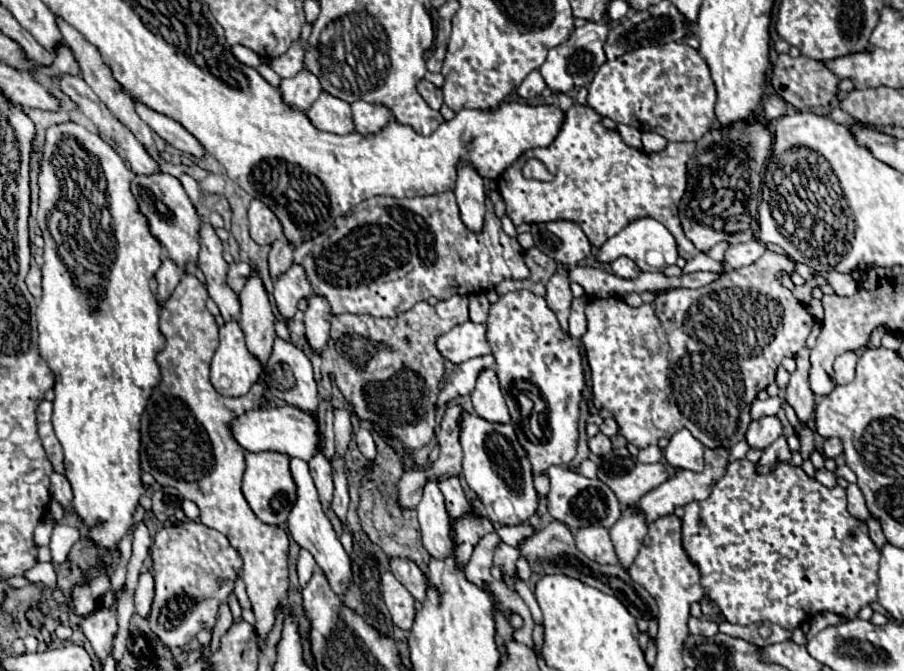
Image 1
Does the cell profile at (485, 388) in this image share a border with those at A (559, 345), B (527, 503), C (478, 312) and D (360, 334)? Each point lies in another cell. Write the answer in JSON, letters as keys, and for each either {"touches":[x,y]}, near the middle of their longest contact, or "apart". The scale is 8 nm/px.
{"A":{"touches":[502,394]},"B":{"touches":[488,420]},"C":"apart","D":"apart"}

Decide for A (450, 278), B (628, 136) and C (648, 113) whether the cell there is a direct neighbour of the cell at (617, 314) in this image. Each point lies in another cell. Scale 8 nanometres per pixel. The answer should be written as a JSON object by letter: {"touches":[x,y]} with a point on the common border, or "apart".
{"A":"apart","B":"apart","C":"apart"}

